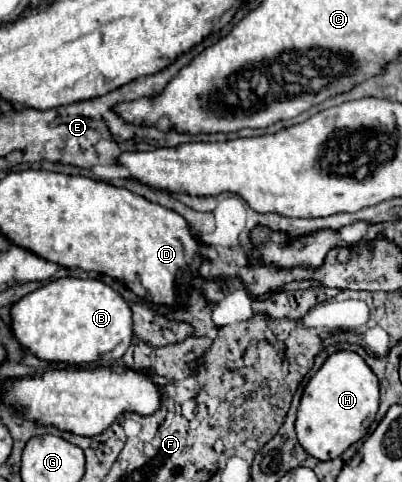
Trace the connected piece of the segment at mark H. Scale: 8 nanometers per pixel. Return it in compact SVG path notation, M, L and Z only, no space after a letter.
M348 351L334 353L326 359L322 369L312 375L304 387L298 407L296 433L300 445L318 461L332 461L340 457L352 443L362 439L378 411L378 379L370 367Z

